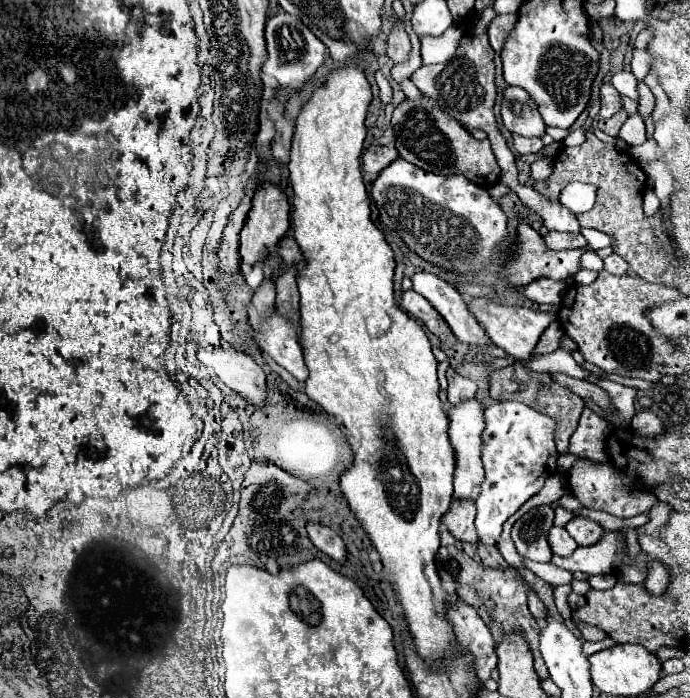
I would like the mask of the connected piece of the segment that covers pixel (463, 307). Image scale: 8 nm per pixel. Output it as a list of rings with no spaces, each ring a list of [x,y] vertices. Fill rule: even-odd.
[[[415,273],[411,277],[413,281],[413,291],[423,295],[439,313],[441,317],[449,323],[451,331],[461,343],[467,343],[471,347],[483,347],[491,345],[491,339],[485,335],[477,319],[469,315],[467,303],[459,295],[455,287],[445,283],[443,279],[431,275],[431,273]]]

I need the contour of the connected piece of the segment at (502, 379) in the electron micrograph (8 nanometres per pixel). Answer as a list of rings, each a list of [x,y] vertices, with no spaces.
[[[517,361],[505,369],[497,369],[489,375],[489,383],[491,383],[491,397],[499,399],[499,401],[521,401],[529,407],[533,407],[535,411],[541,411],[549,417],[553,417],[557,421],[557,433],[555,433],[555,443],[557,443],[557,451],[559,453],[569,453],[569,439],[577,427],[579,415],[585,407],[583,399],[577,397],[575,393],[571,393],[567,387],[557,387],[557,383],[553,383],[553,379],[549,379],[549,373],[537,373],[531,371],[527,367],[527,361]]]

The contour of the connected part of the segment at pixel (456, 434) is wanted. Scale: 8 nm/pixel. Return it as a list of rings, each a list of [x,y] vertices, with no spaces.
[[[477,397],[461,401],[461,403],[457,403],[457,407],[449,409],[449,441],[455,449],[455,459],[457,459],[453,497],[457,497],[457,499],[461,499],[461,497],[475,499],[479,495],[479,485],[483,481],[483,463],[481,463],[481,431],[485,427],[483,411],[485,411],[485,407]]]

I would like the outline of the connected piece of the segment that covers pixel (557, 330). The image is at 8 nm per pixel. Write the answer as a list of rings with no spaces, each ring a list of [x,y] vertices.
[[[553,321],[553,323],[545,329],[545,333],[541,335],[541,339],[539,339],[539,343],[537,343],[537,351],[533,351],[533,357],[553,353],[553,351],[559,347],[561,335],[563,335],[561,323],[559,323],[559,321]]]

